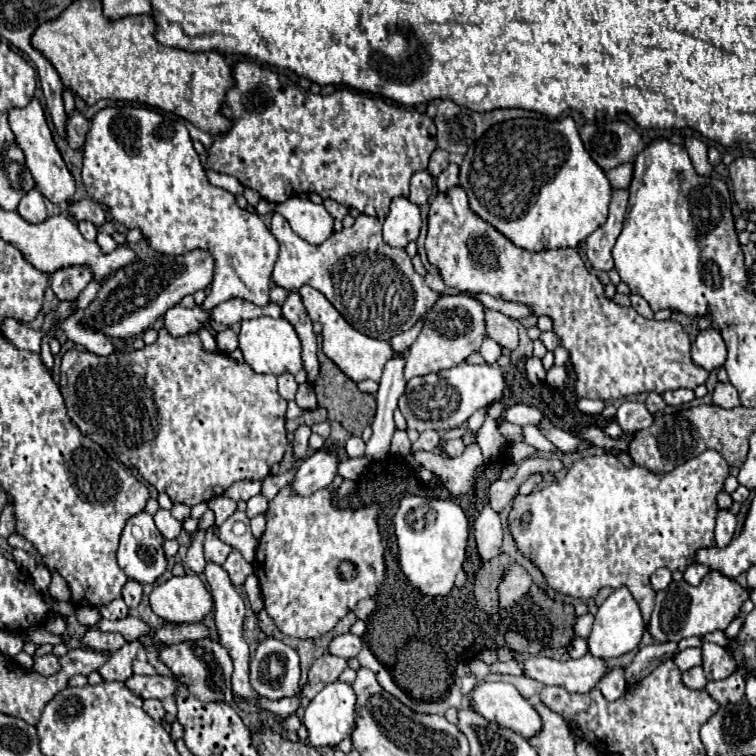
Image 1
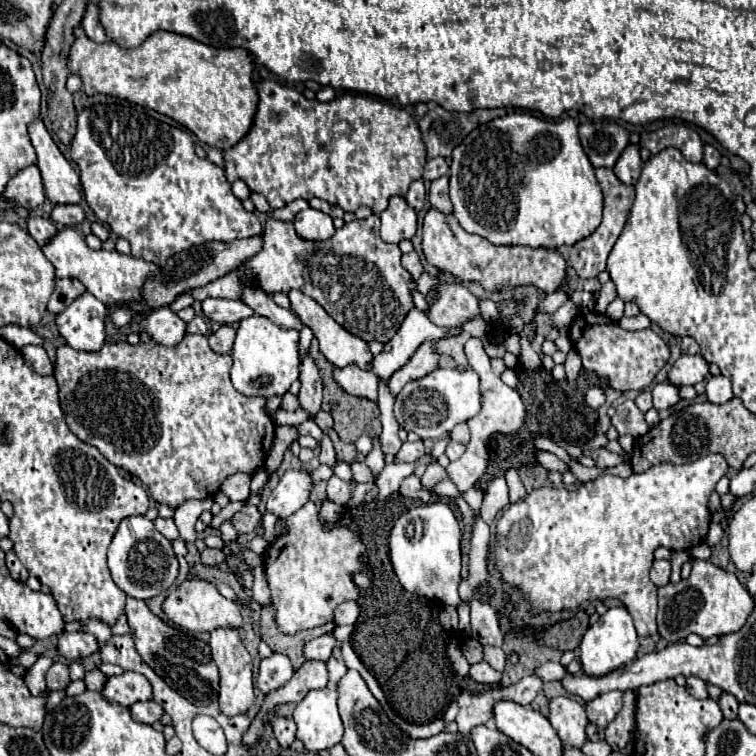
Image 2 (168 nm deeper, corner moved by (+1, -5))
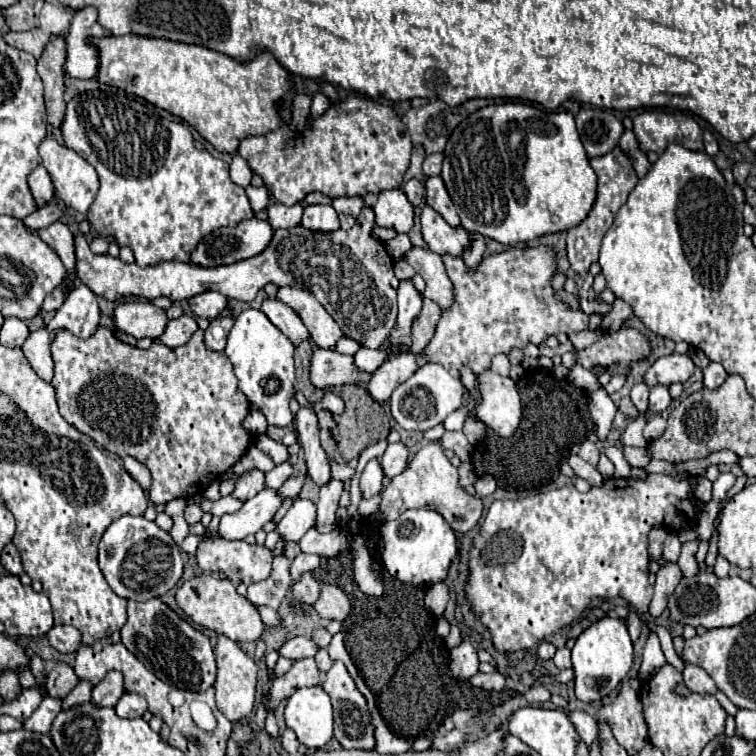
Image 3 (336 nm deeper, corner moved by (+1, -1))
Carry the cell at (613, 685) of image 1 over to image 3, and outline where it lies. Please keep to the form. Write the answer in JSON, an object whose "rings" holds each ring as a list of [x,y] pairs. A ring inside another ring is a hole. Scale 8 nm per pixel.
{"rings":[[[631,678],[621,684],[617,696],[611,702],[597,706],[597,720],[607,722],[615,740],[629,752],[635,754],[647,742],[647,724],[643,720],[641,704],[641,682]]]}

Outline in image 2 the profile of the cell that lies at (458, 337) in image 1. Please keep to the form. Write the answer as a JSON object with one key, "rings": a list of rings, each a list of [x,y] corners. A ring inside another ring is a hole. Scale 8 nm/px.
{"rings":[[[431,340],[423,342],[417,348],[417,352],[411,356],[411,360],[403,368],[399,368],[397,372],[393,372],[393,376],[389,380],[385,380],[385,384],[389,386],[389,392],[393,396],[397,396],[407,382],[423,378],[429,372],[433,372],[437,368],[437,360],[439,360],[439,354],[435,354],[433,342]]]}

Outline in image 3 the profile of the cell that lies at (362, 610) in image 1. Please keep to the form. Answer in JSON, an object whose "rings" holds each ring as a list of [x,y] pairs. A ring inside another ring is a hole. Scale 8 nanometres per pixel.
{"rings":[[[325,584],[323,592],[321,592],[321,596],[319,596],[319,600],[315,602],[313,608],[323,618],[343,620],[351,612],[351,602],[341,588],[337,588],[333,584]]]}

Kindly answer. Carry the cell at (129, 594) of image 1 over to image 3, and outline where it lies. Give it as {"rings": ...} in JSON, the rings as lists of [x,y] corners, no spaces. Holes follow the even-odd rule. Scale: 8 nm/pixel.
{"rings":[[[151,598],[147,602],[129,600],[127,622],[121,628],[121,642],[159,680],[173,684],[179,690],[205,692],[215,684],[217,662],[209,638],[179,618],[159,598]]]}

